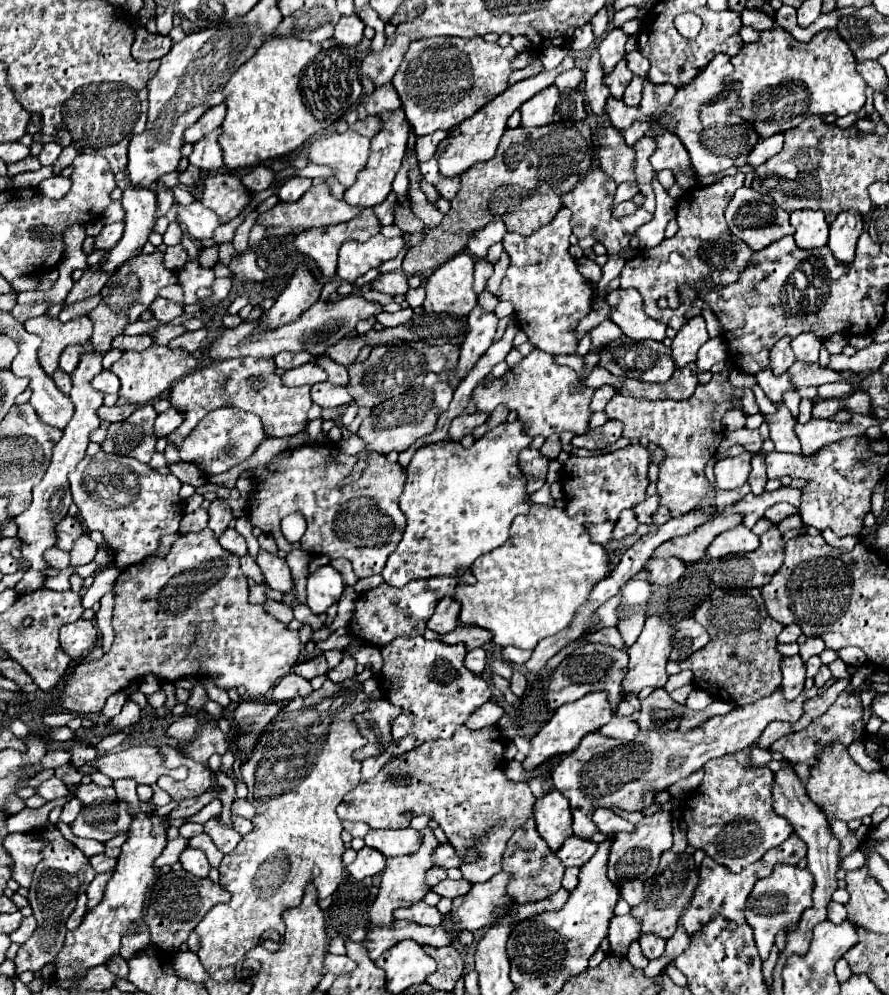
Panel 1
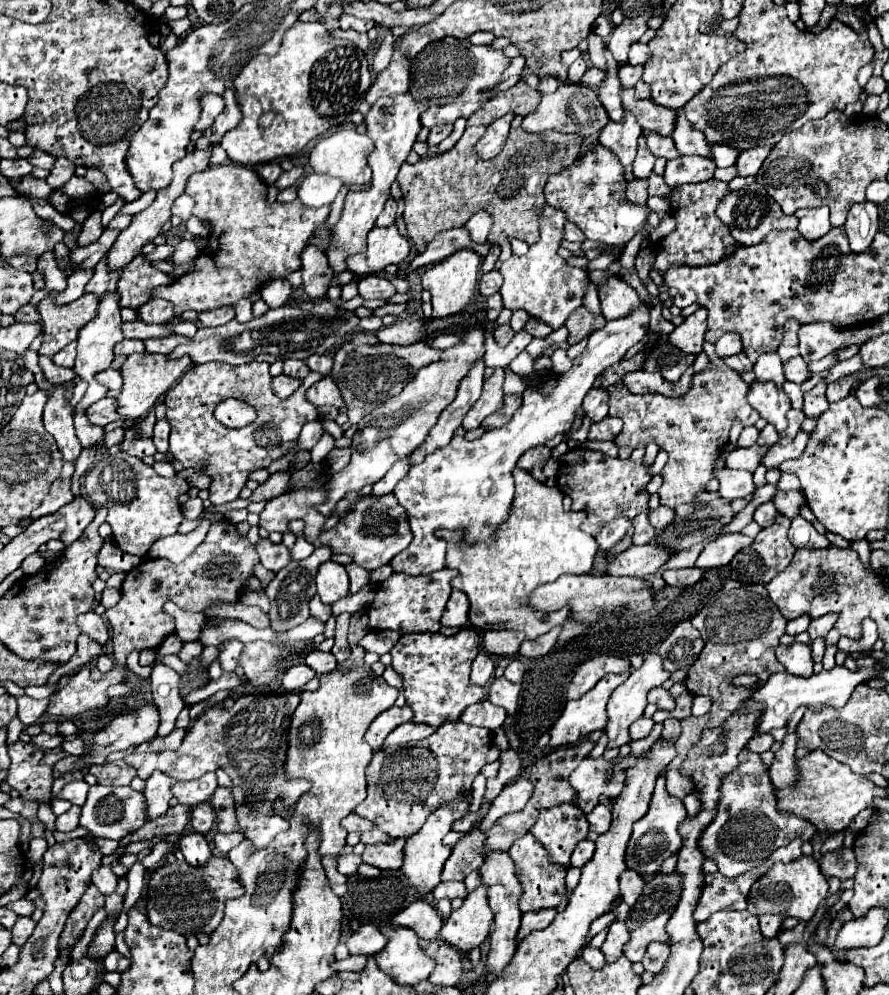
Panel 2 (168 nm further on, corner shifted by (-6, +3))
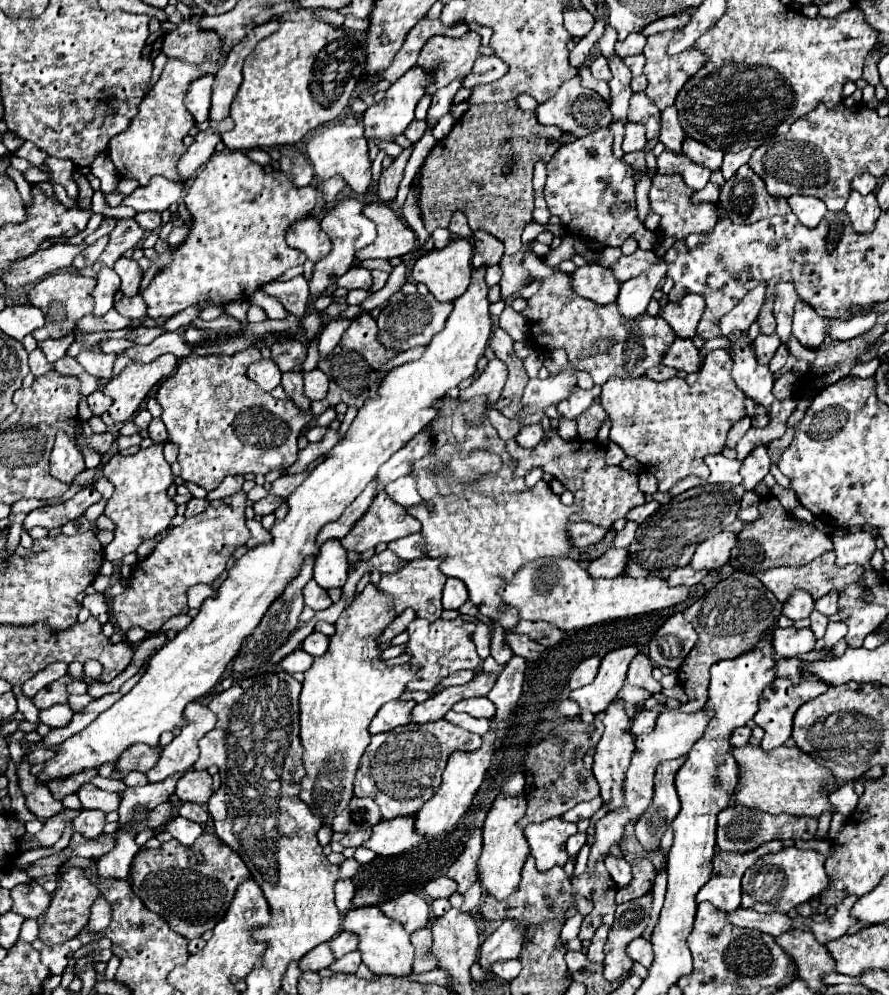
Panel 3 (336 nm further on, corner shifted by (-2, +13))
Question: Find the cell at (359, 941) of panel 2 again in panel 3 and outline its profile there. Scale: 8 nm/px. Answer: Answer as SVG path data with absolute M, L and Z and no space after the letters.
M339 933L333 941L329 941L329 945L331 945L335 959L341 959L349 951L357 949L357 937L353 937L353 933Z

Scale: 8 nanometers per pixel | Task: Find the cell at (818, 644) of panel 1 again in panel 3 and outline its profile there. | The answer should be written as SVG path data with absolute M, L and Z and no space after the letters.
M831 591L825 597L815 601L815 609L821 611L823 615L833 615L833 613L837 613L837 599L839 599L839 593Z

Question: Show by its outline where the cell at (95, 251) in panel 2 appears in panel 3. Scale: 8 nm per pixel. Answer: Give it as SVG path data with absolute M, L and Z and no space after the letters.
M55 243L49 249L41 249L21 261L13 261L9 273L1 275L1 281L5 283L7 289L21 289L23 285L35 283L53 271L71 267L75 255L79 255L83 249L87 249L85 243L81 245Z

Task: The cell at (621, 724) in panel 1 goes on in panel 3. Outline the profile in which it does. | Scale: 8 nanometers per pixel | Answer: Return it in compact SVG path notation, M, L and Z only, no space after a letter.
M641 711L633 723L631 733L633 735L643 735L643 733L651 733L655 729L655 721L657 721L657 713L653 711Z

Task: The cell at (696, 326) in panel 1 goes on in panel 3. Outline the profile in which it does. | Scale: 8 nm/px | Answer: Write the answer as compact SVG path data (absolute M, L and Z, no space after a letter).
M685 295L677 303L665 303L659 315L673 327L677 337L695 337L699 319L703 313L703 301L699 295Z

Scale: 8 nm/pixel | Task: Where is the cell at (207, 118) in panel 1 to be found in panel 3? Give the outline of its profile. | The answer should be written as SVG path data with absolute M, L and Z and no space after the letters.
M203 75L185 93L185 107L191 111L197 123L207 121L209 109L211 109L211 85L215 75Z

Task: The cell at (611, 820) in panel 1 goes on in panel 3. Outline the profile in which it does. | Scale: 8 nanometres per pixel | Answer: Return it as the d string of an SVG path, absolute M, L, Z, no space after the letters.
M595 797L595 799L585 801L585 803L577 803L573 809L569 809L567 813L563 813L561 819L565 819L565 821L573 821L573 823L577 823L579 819L589 819L589 817L593 817L595 811L601 809L601 805L603 805L601 797Z

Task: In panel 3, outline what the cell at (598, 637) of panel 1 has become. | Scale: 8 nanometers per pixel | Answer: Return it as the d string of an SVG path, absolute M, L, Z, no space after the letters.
M639 653L633 661L631 661L631 667L627 672L627 683L631 685L637 685L637 687L643 687L651 693L661 693L661 683L653 679L651 675L653 671L653 663L649 661L649 657L643 653Z

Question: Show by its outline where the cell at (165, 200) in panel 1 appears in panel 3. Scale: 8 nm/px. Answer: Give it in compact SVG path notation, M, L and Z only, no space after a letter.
M227 117L219 123L209 123L209 129L199 131L195 135L195 141L191 143L191 147L187 149L187 153L179 161L179 173L185 181L189 177L193 177L203 163L209 161L209 157L215 151L215 145L221 141L221 131L229 131L229 129L233 129L231 117Z

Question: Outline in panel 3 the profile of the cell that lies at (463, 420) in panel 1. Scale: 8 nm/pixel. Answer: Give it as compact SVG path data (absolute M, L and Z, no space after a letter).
M493 359L493 361L489 361L485 371L477 377L477 381L471 387L461 389L459 399L465 401L465 399L471 399L471 397L483 395L483 397L487 397L487 403L493 405L503 391L505 379L507 379L507 365L499 359Z

